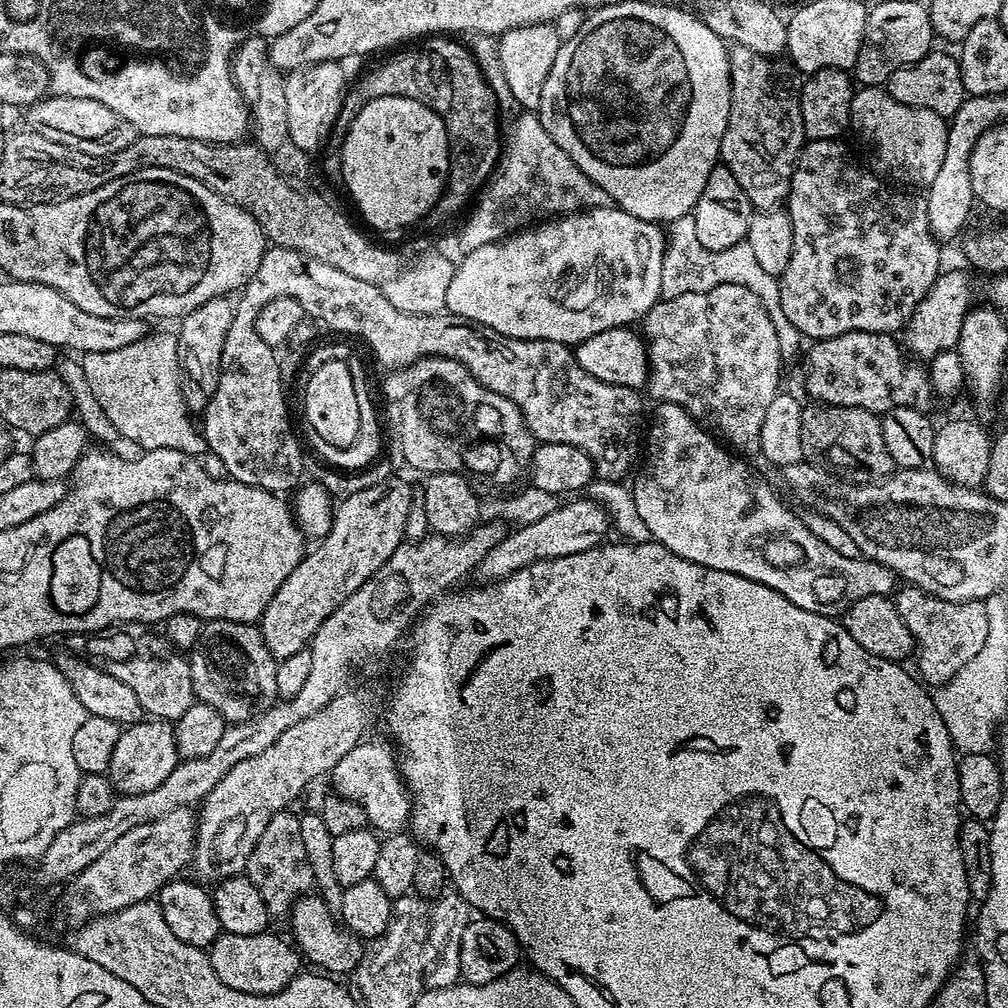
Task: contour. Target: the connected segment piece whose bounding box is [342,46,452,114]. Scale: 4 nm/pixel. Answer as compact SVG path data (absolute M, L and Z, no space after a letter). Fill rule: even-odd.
M416 47L407 50L396 50L391 53L389 60L376 64L356 85L349 87L342 96L342 106L346 104L360 104L366 106L374 98L397 96L398 98L414 98L435 112L447 113L452 101L452 83L448 77L446 66L427 50L417 52ZM408 51L409 52L404 52Z

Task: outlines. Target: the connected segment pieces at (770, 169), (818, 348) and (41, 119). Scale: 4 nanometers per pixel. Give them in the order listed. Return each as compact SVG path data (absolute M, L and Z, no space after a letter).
M735 45L729 51L730 82L732 83L732 101L730 118L726 122L726 134L720 143L720 160L738 178L738 186L746 190L753 209L776 210L787 201L792 172L796 168L796 159L800 149L806 143L802 114L800 113L800 84L795 68L784 68L780 62L773 62L769 57L756 54L750 46Z
M847 332L834 338L817 340L811 347L804 384L813 401L854 406L877 414L895 408L917 408L927 413L934 401L927 367L919 359L909 358L895 335L886 332Z
M49 94L37 104L27 109L27 127L33 132L42 134L42 138L50 138L50 142L58 142L58 146L70 146L70 150L82 150L82 154L109 156L118 154L130 146L137 138L134 122L126 122L122 114L114 114L110 106L102 106L102 102L94 102L94 98L70 98Z

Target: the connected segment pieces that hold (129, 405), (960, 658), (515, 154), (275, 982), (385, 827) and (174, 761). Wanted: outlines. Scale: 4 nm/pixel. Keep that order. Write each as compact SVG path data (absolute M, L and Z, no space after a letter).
M171 331L155 332L130 346L122 346L122 350L87 353L82 360L86 379L120 438L137 444L144 452L182 450L188 456L199 457L200 452L208 452L208 444L199 431L192 432L193 417L180 389L175 335Z
M904 586L895 593L894 603L898 614L902 614L902 622L906 622L906 630L912 635L914 661L920 667L918 676L925 685L939 686L954 678L986 642L990 618L986 618L986 606L981 601L946 602L921 588Z
M521 111L515 120L512 133L509 136L507 133L503 141L496 169L471 205L468 221L460 228L461 253L467 254L478 250L478 246L498 242L533 222L559 218L569 212L583 212L585 208L613 207L610 194L586 178L570 154L566 154L550 134L546 134L546 126L542 126L535 111Z
M269 930L258 934L230 934L221 931L220 936L211 948L207 949L210 966L214 966L214 974L218 974L221 982L226 982L233 990L242 990L242 994L274 994L282 990L302 971L302 956L287 939L275 936L275 931Z
M365 738L354 746L354 750L340 759L338 766L330 773L331 791L335 795L356 802L366 810L369 825L377 833L391 834L405 831L412 815L412 801L408 788L400 776L400 765L393 745L387 739Z
M145 718L136 724L127 725L121 731L106 775L121 796L149 793L170 777L181 760L180 752L176 748L173 725L167 720Z

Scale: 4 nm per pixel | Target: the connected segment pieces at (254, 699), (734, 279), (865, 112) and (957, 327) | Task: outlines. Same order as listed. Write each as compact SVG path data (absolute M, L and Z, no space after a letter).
M229 620L207 621L188 656L197 701L214 706L228 724L246 722L277 703L277 686L274 683L277 663L256 624Z
M689 214L671 221L666 228L666 243L662 258L662 290L661 297L665 300L678 298L678 294L694 294L714 290L714 286L746 286L750 294L758 294L758 302L766 306L766 314L770 322L774 322L774 330L778 330L781 361L788 362L796 356L802 337L800 332L786 318L782 310L782 294L777 277L762 270L754 249L749 246L747 239L739 240L734 246L726 246L726 250L706 250L702 242L698 242L698 234L694 234L694 218Z
M864 86L852 93L852 118L850 124L854 132L856 128L857 134L864 139L864 144L868 147L869 154L872 155L873 165L871 164L871 167L877 173L883 174L889 181L900 186L916 186L912 184L926 186L930 182L934 182L939 168L942 167L942 157L946 154L948 125L945 117L934 114L930 110L906 106L894 99L883 87Z
M948 270L941 271L940 277L934 282L934 286L930 286L926 298L922 298L922 302L918 302L914 314L908 319L907 325L902 332L903 347L907 349L913 357L919 358L924 362L932 361L932 359L942 351L955 349L962 334L964 319L966 318L968 309L973 307L973 304L972 284L968 281L967 274L964 272L948 272Z

